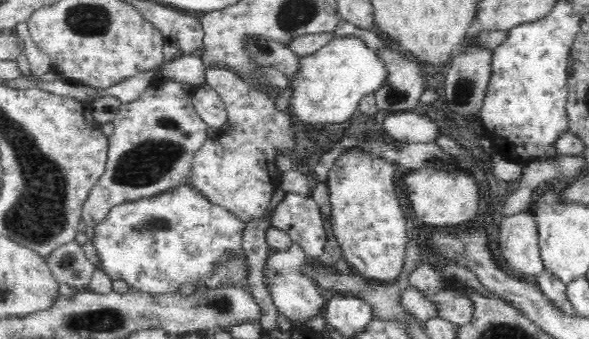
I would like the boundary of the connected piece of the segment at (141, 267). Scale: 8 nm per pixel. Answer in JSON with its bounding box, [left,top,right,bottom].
[91,182,246,297]

